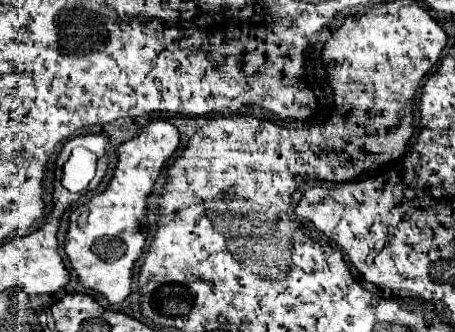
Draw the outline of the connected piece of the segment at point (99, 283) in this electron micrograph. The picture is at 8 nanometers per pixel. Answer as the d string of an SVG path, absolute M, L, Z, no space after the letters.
M168 120L148 122L136 138L130 138L118 146L118 150L116 150L118 162L116 162L114 176L106 191L95 195L92 200L78 206L70 214L64 252L66 252L74 272L78 274L80 284L84 288L90 288L90 290L102 294L110 304L120 304L130 294L132 266L140 258L142 246L144 246L144 236L140 234L140 220L144 220L144 216L146 216L146 198L148 198L150 188L154 186L156 178L160 176L162 164L176 152L178 144L180 144L180 132Z

